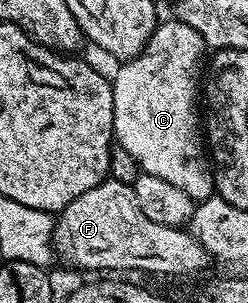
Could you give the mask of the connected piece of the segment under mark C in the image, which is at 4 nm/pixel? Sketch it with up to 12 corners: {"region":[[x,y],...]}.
{"region":[[176,17],[118,66],[113,137],[194,201],[215,191],[207,48]]}

